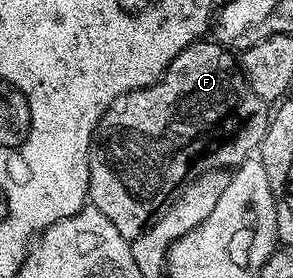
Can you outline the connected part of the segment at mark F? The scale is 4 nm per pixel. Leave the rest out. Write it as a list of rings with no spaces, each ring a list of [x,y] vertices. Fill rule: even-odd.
[[[214,40],[194,42],[171,61],[157,81],[118,98],[103,113],[89,152],[90,205],[99,210],[121,236],[129,240],[141,236],[191,179],[210,170],[240,166],[252,157],[262,147],[268,125],[268,103],[249,88],[236,55]]]

